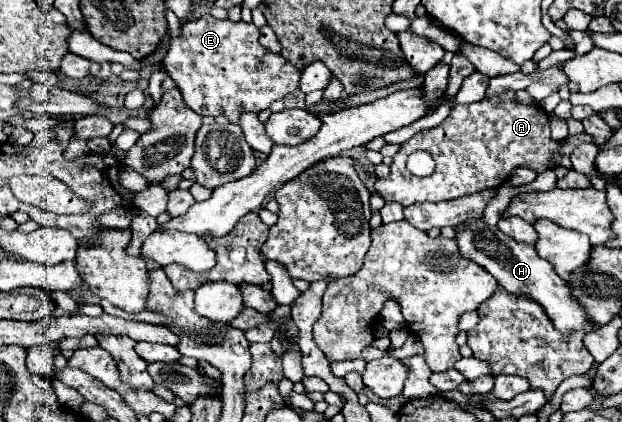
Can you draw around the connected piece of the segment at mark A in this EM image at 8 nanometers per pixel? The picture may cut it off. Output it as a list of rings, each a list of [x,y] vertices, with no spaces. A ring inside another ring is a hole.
[[[505,92],[505,94],[493,96],[493,98],[483,98],[475,104],[453,106],[451,114],[439,126],[417,132],[409,142],[401,144],[401,150],[397,152],[397,156],[393,158],[393,164],[389,166],[391,174],[383,180],[377,180],[375,190],[377,190],[377,194],[381,194],[385,198],[385,202],[399,202],[401,206],[411,206],[417,202],[447,202],[447,200],[455,200],[455,198],[461,198],[461,196],[467,196],[467,194],[473,194],[473,192],[479,192],[485,188],[501,186],[503,182],[507,182],[509,174],[519,166],[525,166],[537,174],[551,170],[551,168],[555,168],[557,154],[569,158],[573,154],[573,150],[581,144],[593,144],[593,138],[583,132],[583,134],[577,134],[577,140],[563,140],[563,142],[553,140],[549,134],[549,118],[547,118],[545,110],[541,106],[517,104],[515,92]],[[415,150],[427,150],[433,156],[437,168],[431,176],[419,178],[419,176],[413,176],[405,168],[409,154],[413,154]]]

